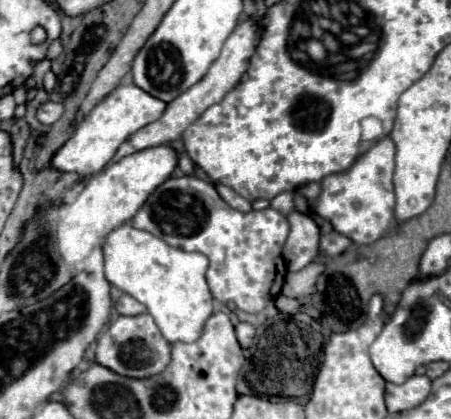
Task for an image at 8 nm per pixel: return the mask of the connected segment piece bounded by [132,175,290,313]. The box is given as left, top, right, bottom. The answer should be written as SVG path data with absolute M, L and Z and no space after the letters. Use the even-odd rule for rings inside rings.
M184 175L164 181L134 215L132 225L182 251L204 253L210 259L206 279L220 303L232 301L246 313L260 313L282 291L286 277L282 247L290 227L288 219L272 207L250 213L236 211L224 203L214 183Z

